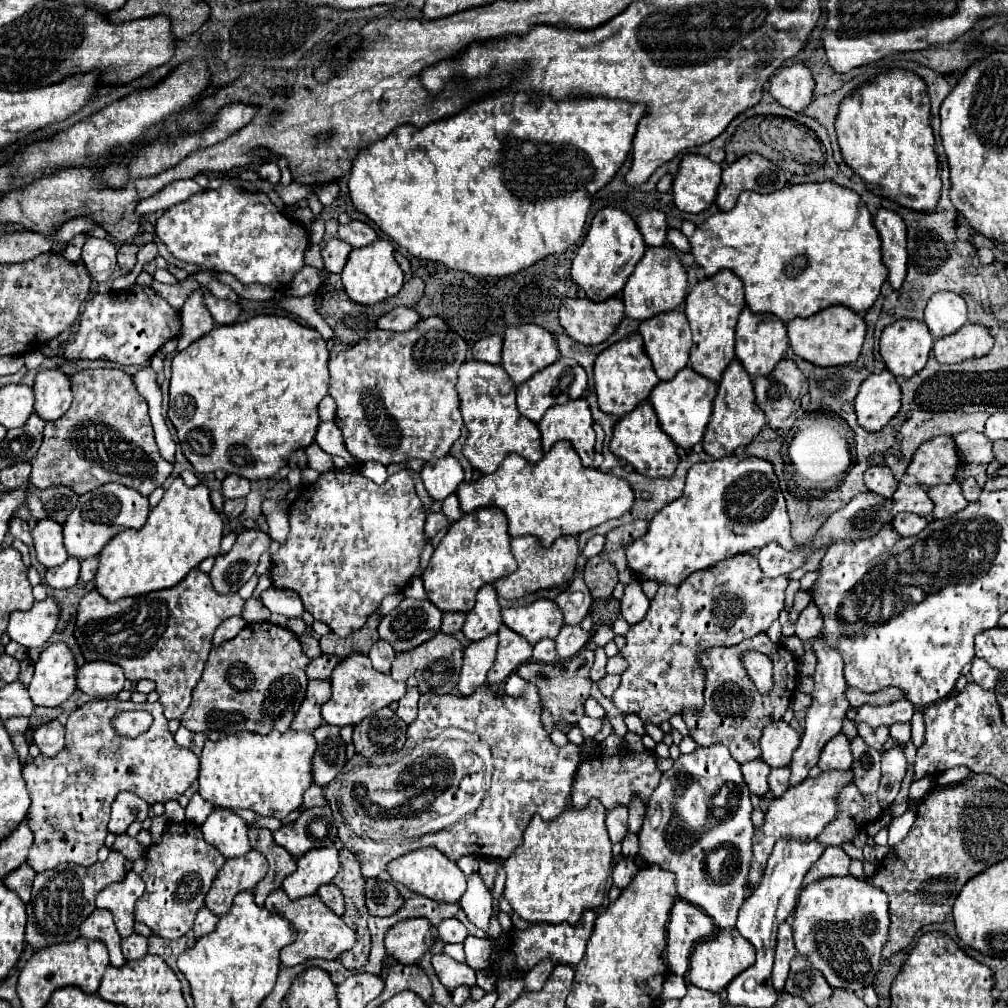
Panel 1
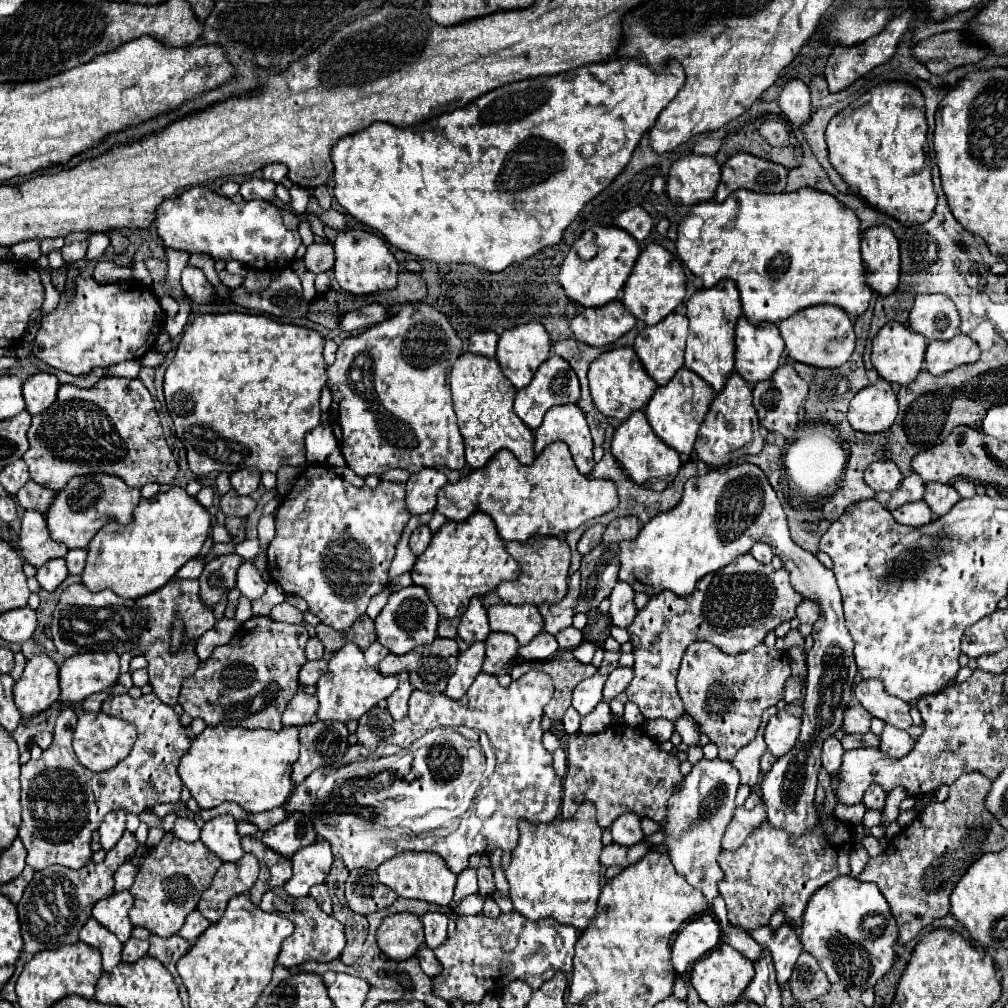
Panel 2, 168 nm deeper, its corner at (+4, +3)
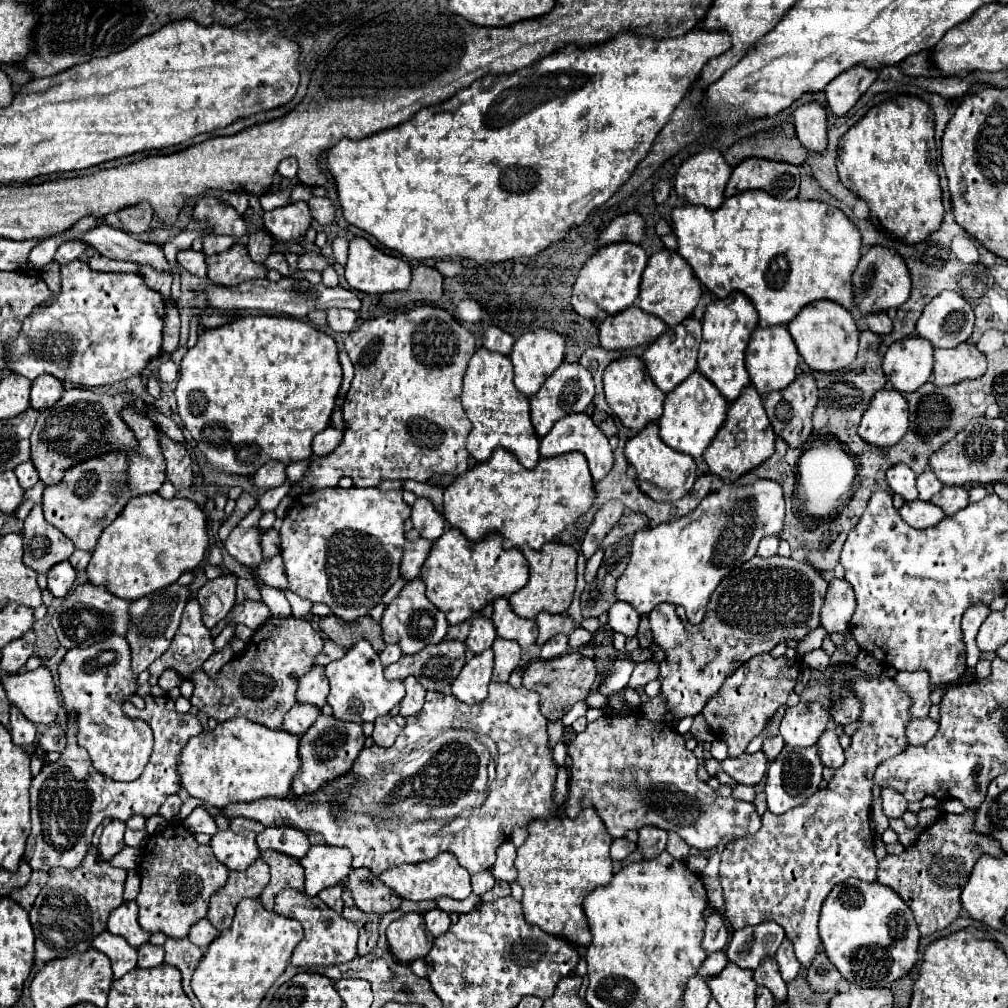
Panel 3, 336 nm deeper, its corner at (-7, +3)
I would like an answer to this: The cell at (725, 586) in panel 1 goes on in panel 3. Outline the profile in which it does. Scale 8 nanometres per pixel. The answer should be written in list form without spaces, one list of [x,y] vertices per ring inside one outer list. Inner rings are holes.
[[[755,555],[747,563],[739,565],[727,579],[719,583],[715,589],[715,595],[709,599],[707,615],[699,627],[691,623],[683,623],[681,617],[675,611],[675,605],[671,603],[661,603],[651,611],[649,621],[651,621],[651,631],[653,631],[653,641],[655,645],[665,653],[665,659],[659,663],[659,681],[661,681],[661,697],[665,699],[667,711],[675,719],[685,719],[685,717],[695,717],[701,713],[703,705],[713,697],[719,687],[723,685],[725,677],[735,671],[741,663],[749,661],[753,655],[759,653],[769,653],[779,641],[787,639],[803,639],[807,631],[815,629],[819,625],[819,609],[823,605],[823,597],[827,591],[827,583],[819,575],[817,569],[811,565],[799,563],[791,557],[759,557]]]

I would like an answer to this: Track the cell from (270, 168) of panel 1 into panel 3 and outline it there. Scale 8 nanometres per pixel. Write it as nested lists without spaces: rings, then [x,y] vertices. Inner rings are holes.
[[[289,157],[289,159],[283,159],[281,163],[279,163],[279,175],[281,177],[285,177],[285,179],[295,179],[295,175],[297,175],[297,161],[293,159],[293,157]]]

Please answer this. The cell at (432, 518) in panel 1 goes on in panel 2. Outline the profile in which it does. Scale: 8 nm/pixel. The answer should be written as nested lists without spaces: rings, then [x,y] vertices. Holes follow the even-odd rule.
[[[424,525],[424,527],[418,527],[418,529],[412,533],[412,537],[410,537],[410,549],[414,551],[414,555],[424,553],[424,549],[426,549],[428,543],[430,543],[430,539],[432,539],[430,529],[428,529],[426,525]]]

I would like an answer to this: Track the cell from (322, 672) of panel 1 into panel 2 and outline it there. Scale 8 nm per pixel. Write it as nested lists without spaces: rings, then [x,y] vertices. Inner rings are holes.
[[[326,659],[304,663],[304,667],[300,667],[300,673],[298,673],[298,683],[300,683],[302,687],[314,685],[316,679],[326,671],[326,667],[328,667],[328,661],[326,661]]]

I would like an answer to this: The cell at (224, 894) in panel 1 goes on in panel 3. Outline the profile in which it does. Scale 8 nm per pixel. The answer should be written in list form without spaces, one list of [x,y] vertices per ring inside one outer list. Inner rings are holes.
[[[263,859],[251,863],[245,871],[231,871],[227,883],[211,895],[207,919],[217,931],[231,927],[235,907],[245,897],[259,897],[263,887],[269,883],[269,867]]]

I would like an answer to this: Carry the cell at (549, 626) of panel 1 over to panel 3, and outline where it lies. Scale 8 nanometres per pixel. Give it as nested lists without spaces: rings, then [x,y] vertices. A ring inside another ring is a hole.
[[[499,597],[493,601],[493,623],[495,629],[499,629],[499,637],[503,639],[515,639],[521,647],[529,647],[537,641],[539,629],[537,623],[531,619],[523,619],[513,613],[507,597]]]

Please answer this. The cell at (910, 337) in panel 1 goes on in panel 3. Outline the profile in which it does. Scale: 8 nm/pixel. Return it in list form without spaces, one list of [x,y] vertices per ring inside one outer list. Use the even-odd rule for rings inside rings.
[[[917,335],[895,341],[883,357],[883,373],[901,393],[911,393],[931,379],[933,345]]]

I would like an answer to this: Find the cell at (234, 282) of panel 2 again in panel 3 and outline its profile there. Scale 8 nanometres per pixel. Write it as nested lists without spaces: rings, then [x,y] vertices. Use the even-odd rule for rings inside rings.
[[[235,243],[229,251],[207,257],[207,267],[209,267],[209,279],[223,281],[223,285],[227,285],[227,287],[239,285],[247,279],[267,277],[267,273],[269,273],[269,269],[265,265],[253,263],[249,259],[249,253],[243,243]]]

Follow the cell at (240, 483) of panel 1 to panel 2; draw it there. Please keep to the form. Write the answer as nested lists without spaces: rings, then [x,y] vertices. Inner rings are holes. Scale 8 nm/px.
[[[240,469],[236,473],[230,475],[230,481],[232,481],[232,489],[240,495],[252,495],[258,485],[260,485],[260,477],[262,473],[258,469]]]

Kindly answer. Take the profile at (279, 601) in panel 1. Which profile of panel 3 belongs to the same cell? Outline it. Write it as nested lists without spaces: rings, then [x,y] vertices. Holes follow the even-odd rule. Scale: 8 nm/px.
[[[253,509],[239,521],[239,525],[231,531],[225,541],[227,553],[245,567],[257,567],[263,561],[263,549],[259,541],[259,519],[261,511]]]

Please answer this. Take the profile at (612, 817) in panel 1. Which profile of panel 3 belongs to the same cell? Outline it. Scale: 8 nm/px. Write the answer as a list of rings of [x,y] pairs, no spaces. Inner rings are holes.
[[[641,827],[639,829],[639,841],[637,851],[643,855],[643,859],[655,859],[665,851],[667,843],[667,831],[659,827]]]

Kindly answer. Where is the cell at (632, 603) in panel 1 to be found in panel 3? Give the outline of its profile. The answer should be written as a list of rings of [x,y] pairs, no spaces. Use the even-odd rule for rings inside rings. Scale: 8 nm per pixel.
[[[617,601],[609,609],[609,627],[617,633],[623,633],[625,637],[633,637],[637,635],[639,627],[639,613],[629,603]]]

